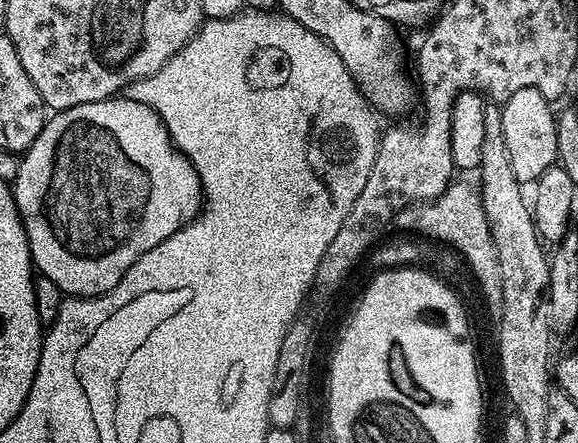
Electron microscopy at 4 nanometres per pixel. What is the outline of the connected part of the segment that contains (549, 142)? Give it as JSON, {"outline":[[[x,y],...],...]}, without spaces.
{"outline":[[[537,89],[514,91],[514,95],[510,95],[510,99],[503,102],[501,108],[502,131],[505,132],[510,164],[519,182],[535,183],[551,165],[557,164],[556,118],[553,102],[546,100]]]}

